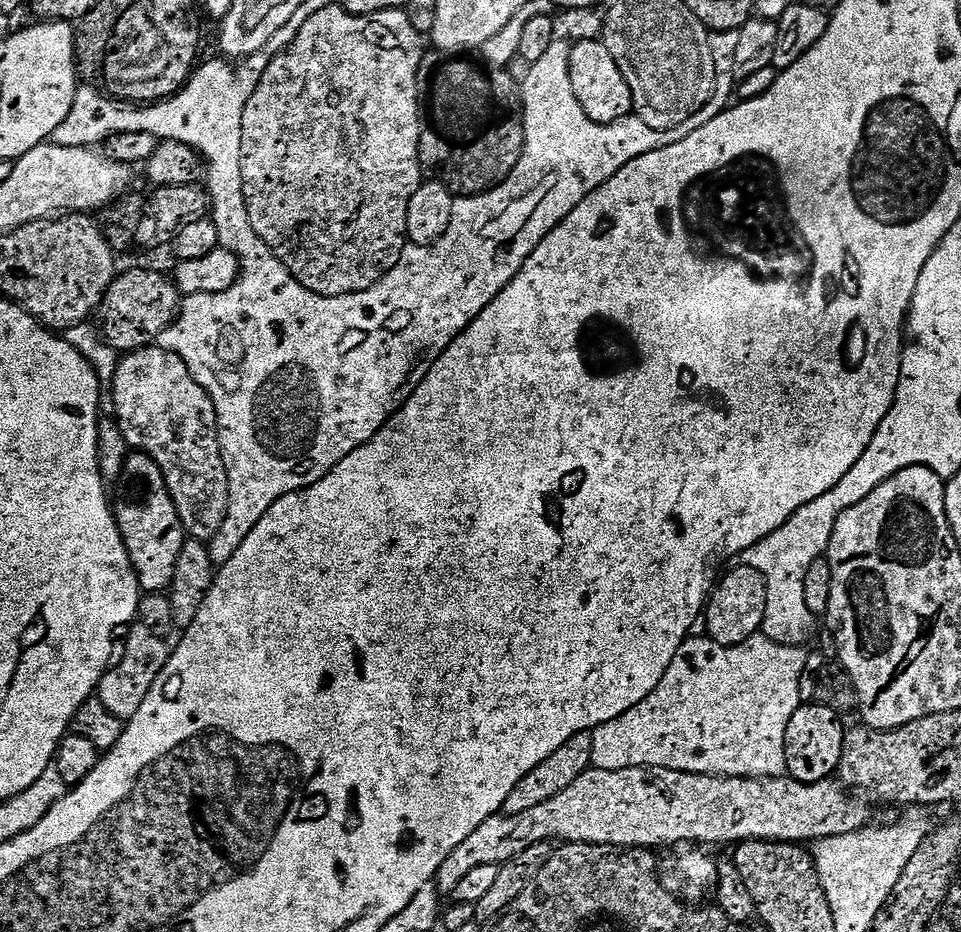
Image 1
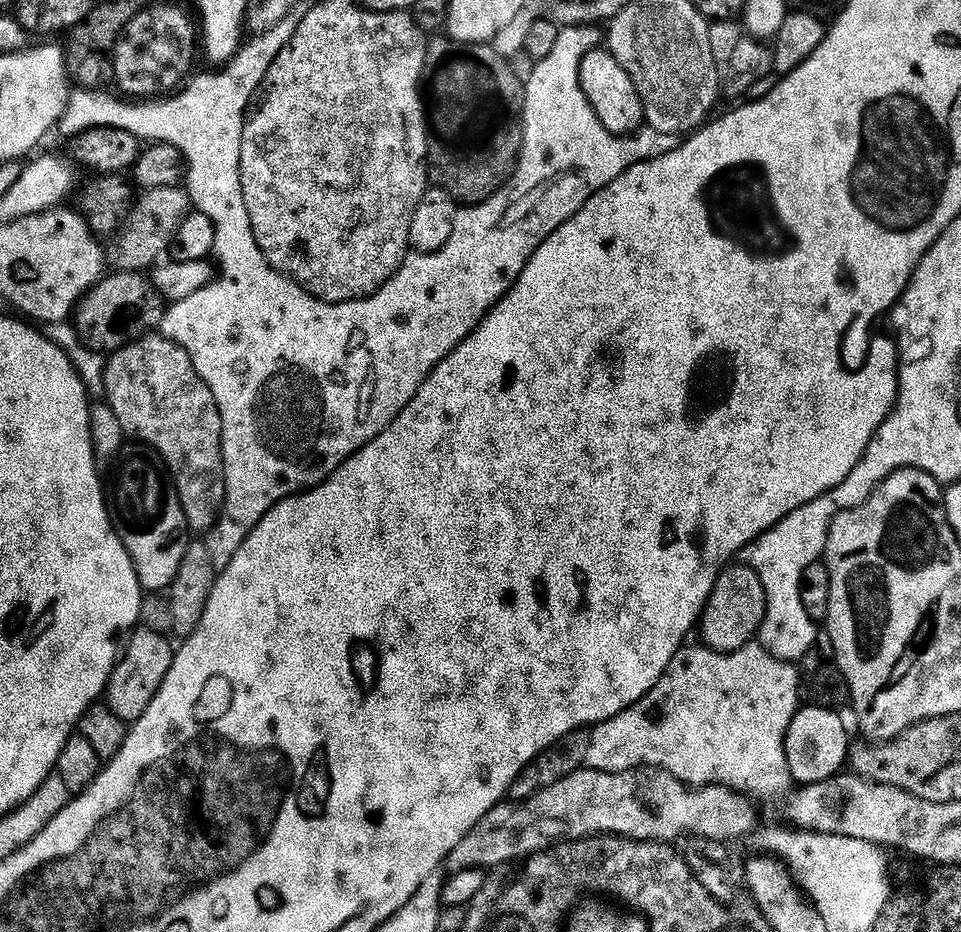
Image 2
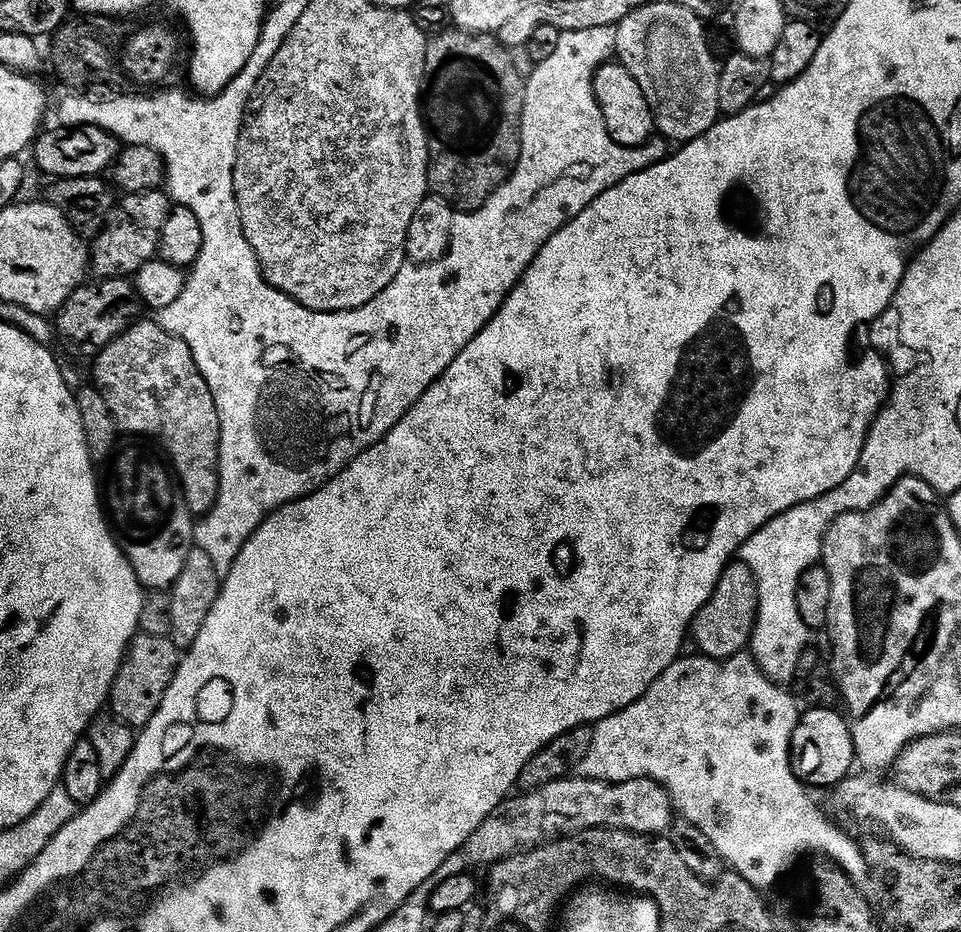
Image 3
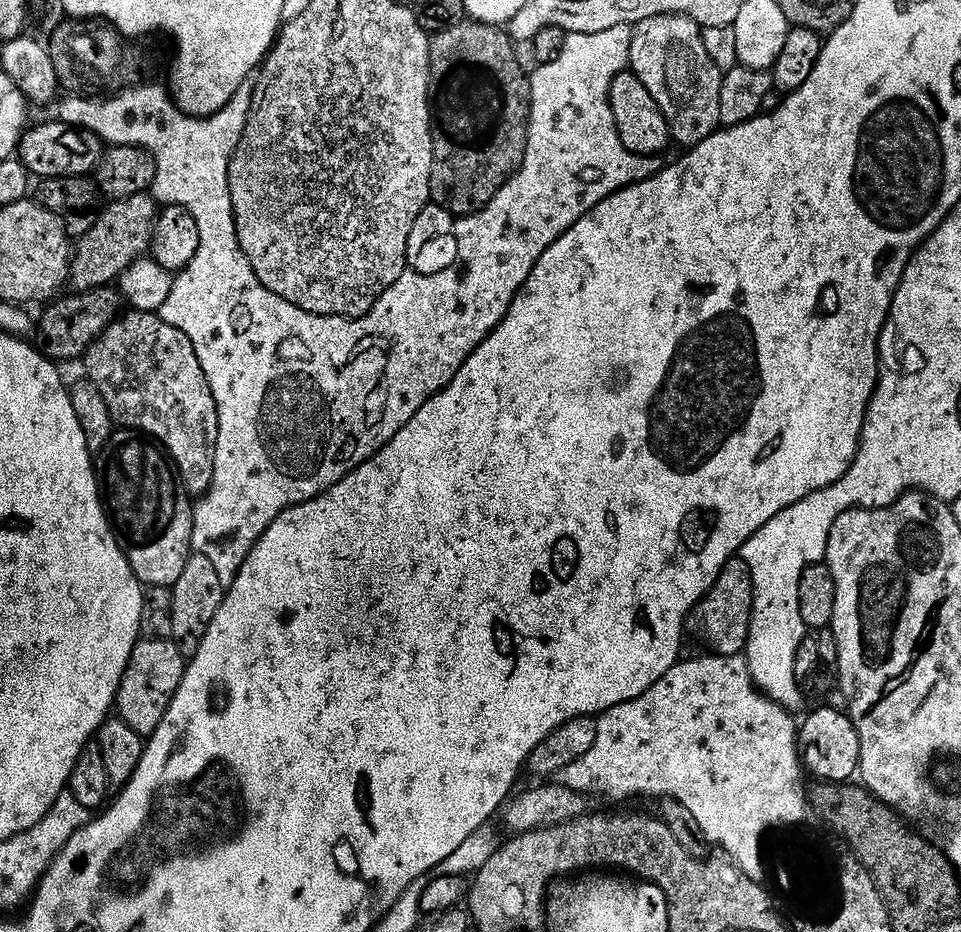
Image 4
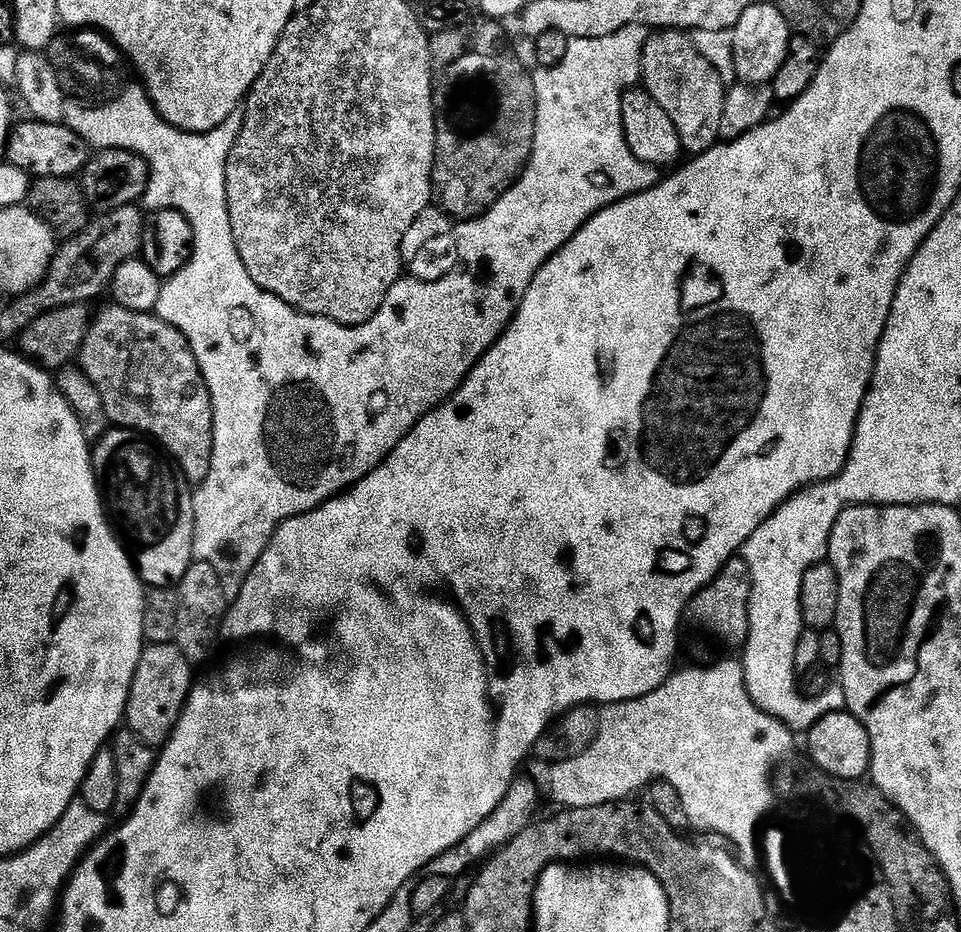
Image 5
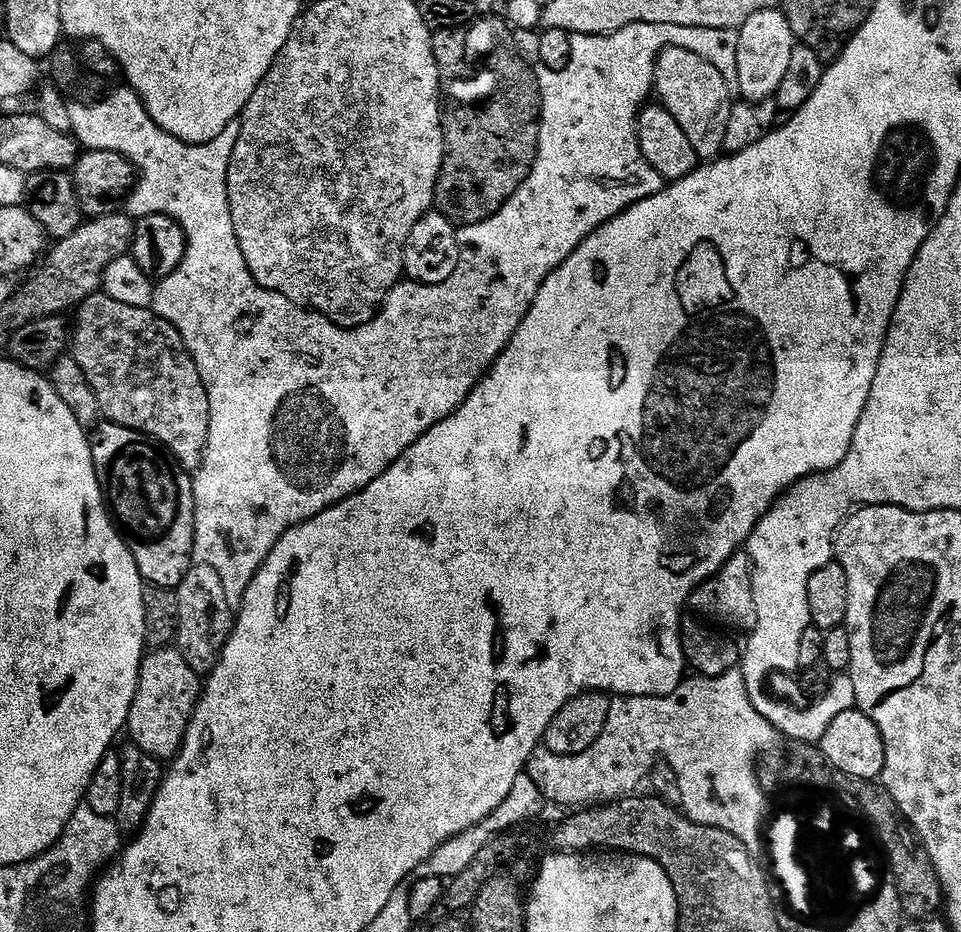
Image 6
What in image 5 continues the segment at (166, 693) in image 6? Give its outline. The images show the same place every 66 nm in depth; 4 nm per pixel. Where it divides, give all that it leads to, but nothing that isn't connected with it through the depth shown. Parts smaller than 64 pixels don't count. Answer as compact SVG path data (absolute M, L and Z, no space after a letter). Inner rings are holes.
M175 643L148 644L140 656L126 701L126 724L142 742L163 746L172 737L188 695L192 693L194 666L178 650Z

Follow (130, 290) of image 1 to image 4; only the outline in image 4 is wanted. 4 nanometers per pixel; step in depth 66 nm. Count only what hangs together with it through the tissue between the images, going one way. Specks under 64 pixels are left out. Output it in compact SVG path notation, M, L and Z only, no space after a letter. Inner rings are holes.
M115 287L95 288L89 292L73 291L51 301L38 316L38 344L45 356L53 361L79 361L90 346L121 315L122 297ZM121 304L121 308L120 308Z

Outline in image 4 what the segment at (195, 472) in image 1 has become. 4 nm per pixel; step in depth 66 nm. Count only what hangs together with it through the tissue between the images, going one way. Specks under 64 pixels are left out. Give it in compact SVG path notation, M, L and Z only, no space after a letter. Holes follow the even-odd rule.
M128 310L92 343L82 358L83 364L88 371L85 372L87 379L98 386L102 398L106 398L106 406L110 406L110 414L117 425L135 430L163 445L167 455L174 461L175 471L179 479L184 481L189 496L204 497L214 482L214 462L220 431L214 394L210 390L210 382L206 382L202 362L198 362L194 342L190 342L182 330L170 326L170 322L163 320L157 313Z

